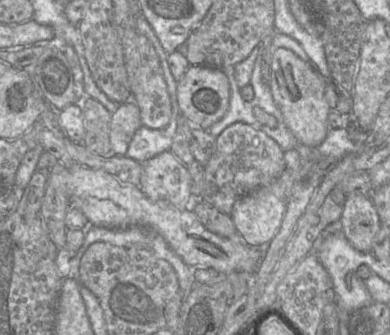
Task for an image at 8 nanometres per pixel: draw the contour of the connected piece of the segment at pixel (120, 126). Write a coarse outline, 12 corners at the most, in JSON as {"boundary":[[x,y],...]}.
{"boundary":[[119,104],[110,119],[110,146],[126,155],[142,126],[138,106]]}

